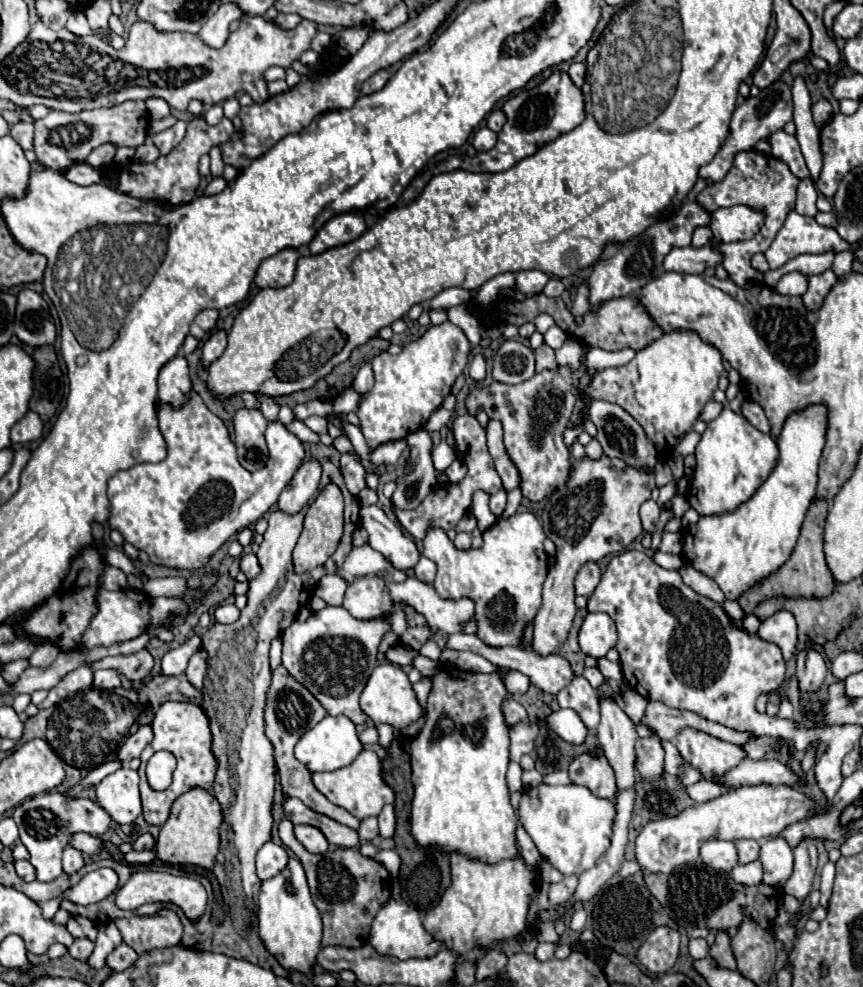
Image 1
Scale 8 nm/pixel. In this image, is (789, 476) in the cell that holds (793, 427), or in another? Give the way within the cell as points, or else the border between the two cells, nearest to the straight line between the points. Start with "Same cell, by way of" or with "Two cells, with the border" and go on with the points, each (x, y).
Same cell, by way of (804, 454)

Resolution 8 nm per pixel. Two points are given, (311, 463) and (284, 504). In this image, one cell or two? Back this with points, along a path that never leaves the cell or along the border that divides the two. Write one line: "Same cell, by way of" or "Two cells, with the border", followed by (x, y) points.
Same cell, by way of (300, 480), (294, 503)

